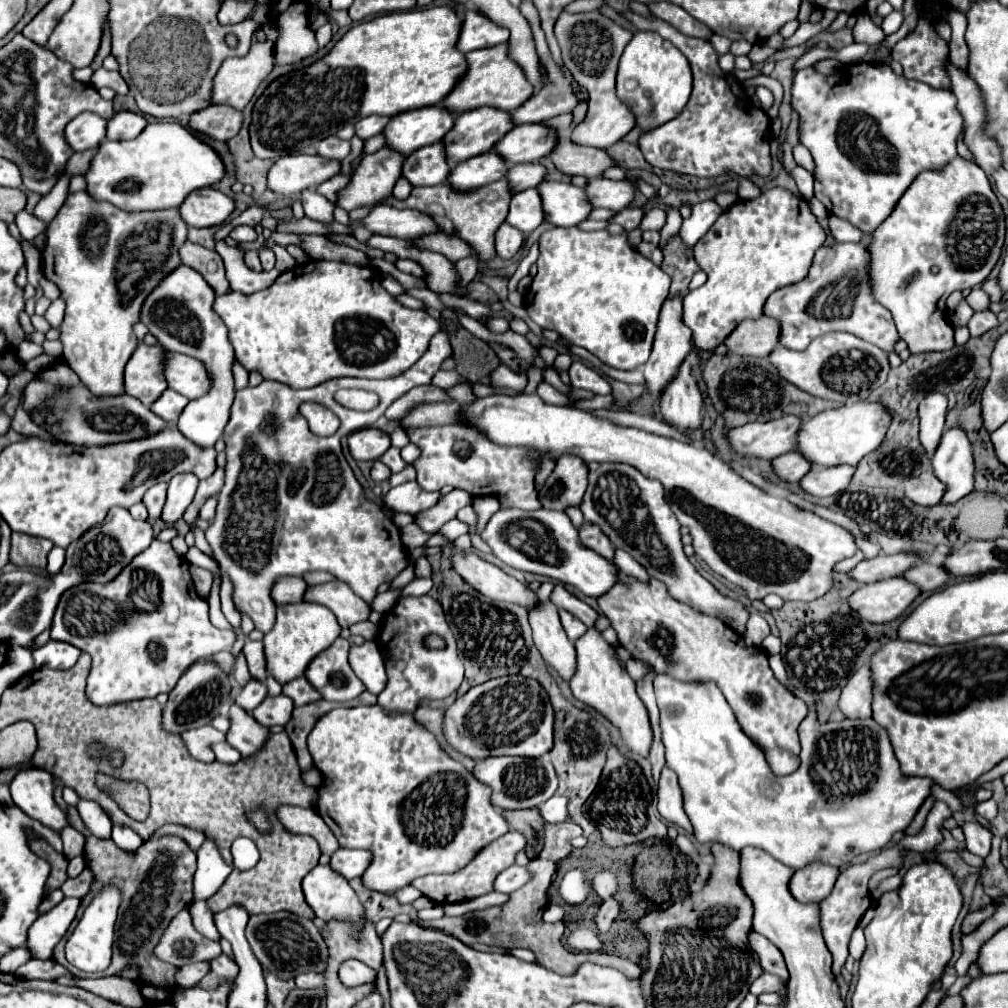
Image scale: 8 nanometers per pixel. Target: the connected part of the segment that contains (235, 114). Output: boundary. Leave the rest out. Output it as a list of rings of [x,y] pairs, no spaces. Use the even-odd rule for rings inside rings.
[[[209,106],[191,116],[191,128],[215,140],[231,140],[243,126],[243,112],[231,106]]]

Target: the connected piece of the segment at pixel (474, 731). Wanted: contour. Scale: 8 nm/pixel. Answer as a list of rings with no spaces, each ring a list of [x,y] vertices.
[[[521,674],[477,684],[459,696],[445,714],[445,738],[461,754],[481,760],[489,756],[539,758],[553,748],[555,710],[545,688]]]

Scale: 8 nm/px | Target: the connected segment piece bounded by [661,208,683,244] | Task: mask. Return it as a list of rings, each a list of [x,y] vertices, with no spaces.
[[[673,208],[667,210],[667,224],[661,230],[661,244],[681,228],[681,222],[683,222],[683,218],[681,218],[681,214],[677,210],[673,210]]]

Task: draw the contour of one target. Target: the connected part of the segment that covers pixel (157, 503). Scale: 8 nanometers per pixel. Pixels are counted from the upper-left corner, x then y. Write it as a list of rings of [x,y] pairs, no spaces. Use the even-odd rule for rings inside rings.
[[[155,486],[149,488],[143,496],[143,504],[149,512],[149,518],[159,518],[165,504],[165,490],[155,490]]]

